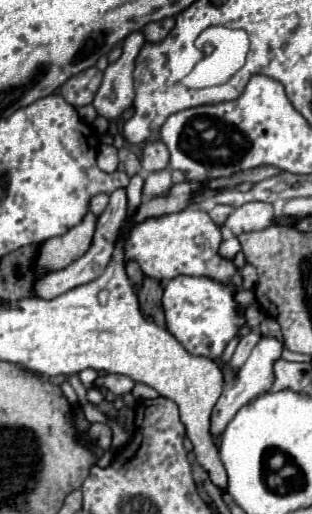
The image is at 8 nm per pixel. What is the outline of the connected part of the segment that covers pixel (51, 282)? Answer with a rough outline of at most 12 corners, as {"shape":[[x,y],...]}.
{"shape":[[125,188],[97,194],[97,232],[79,260],[35,280],[43,300],[105,272],[127,218]]}

